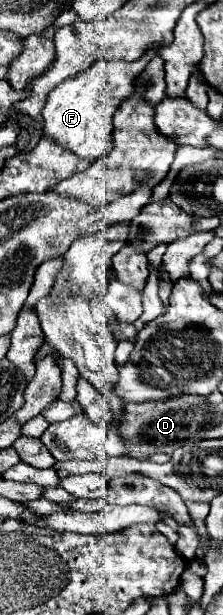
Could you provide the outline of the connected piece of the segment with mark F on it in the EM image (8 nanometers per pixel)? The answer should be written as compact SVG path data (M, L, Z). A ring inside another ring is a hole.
M147 53L139 61L97 61L87 71L79 73L73 79L63 81L57 85L41 111L43 117L43 135L61 145L63 149L69 149L79 159L95 161L103 157L113 143L113 113L117 111L117 105L125 101L125 97L133 95L133 81L145 69L147 61L155 53Z

